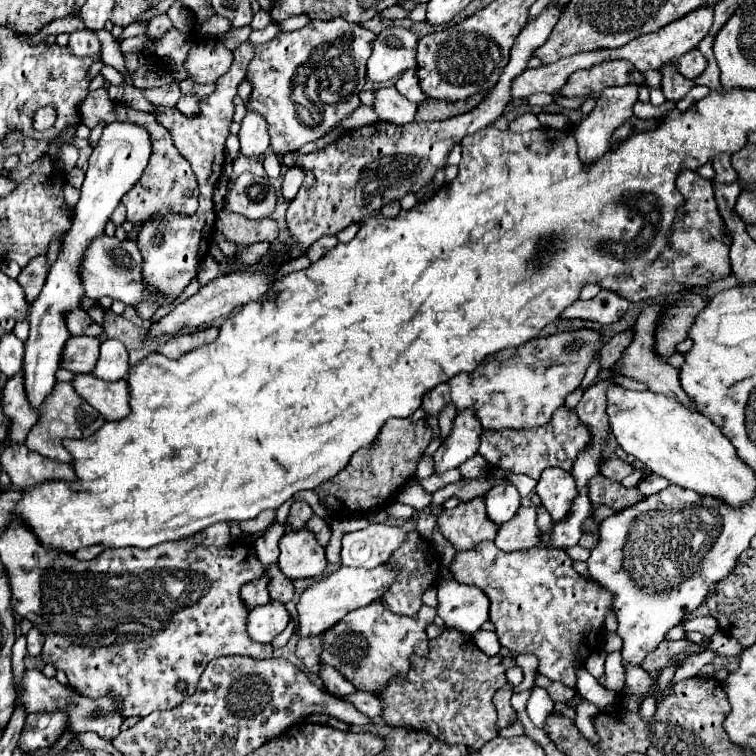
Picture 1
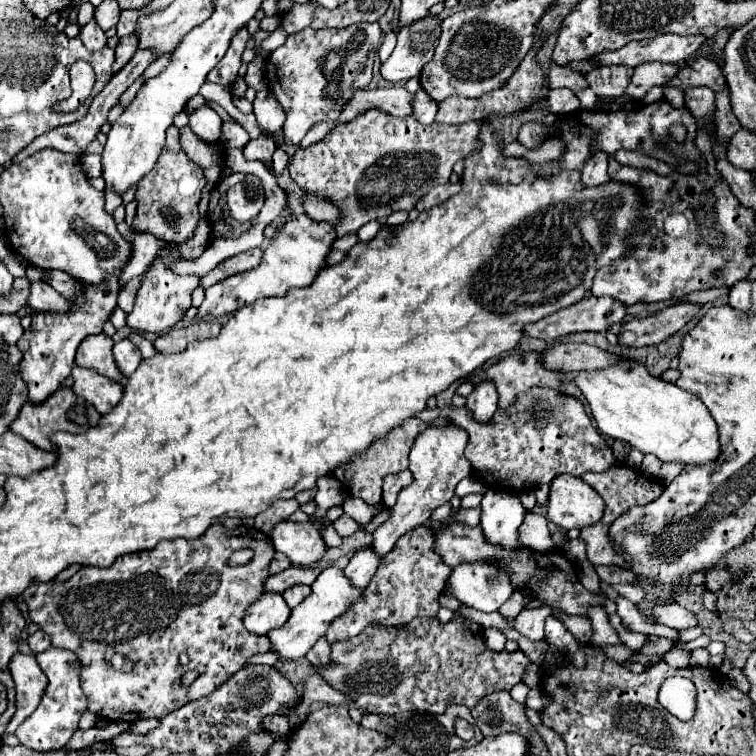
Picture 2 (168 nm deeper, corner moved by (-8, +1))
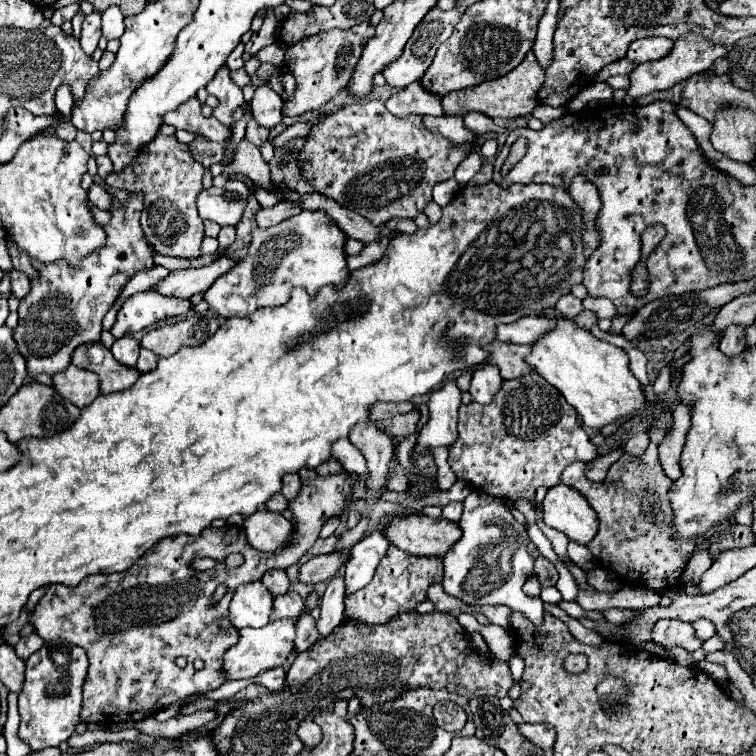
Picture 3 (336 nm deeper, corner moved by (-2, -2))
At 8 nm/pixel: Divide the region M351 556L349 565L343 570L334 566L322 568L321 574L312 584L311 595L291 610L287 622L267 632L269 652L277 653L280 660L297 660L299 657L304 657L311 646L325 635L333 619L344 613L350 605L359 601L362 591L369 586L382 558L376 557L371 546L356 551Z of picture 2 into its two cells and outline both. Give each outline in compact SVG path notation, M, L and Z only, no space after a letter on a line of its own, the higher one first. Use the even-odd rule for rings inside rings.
M371 546L356 551L351 556L349 565L342 571L346 579L349 580L350 585L362 592L369 586L382 558L376 557L376 553L372 552Z
M334 566L322 568L321 574L312 584L311 595L291 610L287 622L267 632L269 652L277 653L280 660L297 660L304 657L311 646L325 635L333 619L359 601L361 596L362 592L350 585L341 569Z

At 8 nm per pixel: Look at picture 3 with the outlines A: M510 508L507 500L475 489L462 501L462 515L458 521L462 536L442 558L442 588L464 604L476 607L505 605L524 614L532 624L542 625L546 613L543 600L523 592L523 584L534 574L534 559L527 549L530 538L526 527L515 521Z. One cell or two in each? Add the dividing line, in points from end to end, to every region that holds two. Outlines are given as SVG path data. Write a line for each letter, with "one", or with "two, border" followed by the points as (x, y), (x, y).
A: one

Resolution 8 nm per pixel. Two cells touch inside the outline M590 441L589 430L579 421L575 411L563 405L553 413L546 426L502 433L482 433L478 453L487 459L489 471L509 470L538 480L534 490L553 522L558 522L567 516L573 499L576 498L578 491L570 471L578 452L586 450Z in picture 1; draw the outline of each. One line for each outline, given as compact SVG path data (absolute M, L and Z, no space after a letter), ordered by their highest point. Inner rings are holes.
M563 405L553 413L553 417L546 426L508 430L502 433L482 433L478 453L487 459L490 465L489 471L509 470L538 480L543 470L550 467L570 472L578 452L586 450L590 441L589 430L579 421L575 411Z
M557 467L543 470L534 490L553 522L563 520L567 516L578 492L570 472Z

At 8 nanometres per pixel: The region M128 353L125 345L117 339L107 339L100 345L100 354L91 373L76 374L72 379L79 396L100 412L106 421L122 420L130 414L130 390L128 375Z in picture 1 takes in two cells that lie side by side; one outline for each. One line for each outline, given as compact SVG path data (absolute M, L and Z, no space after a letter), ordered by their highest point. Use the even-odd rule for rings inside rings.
M107 339L100 345L100 354L91 375L103 381L116 381L128 375L128 353L117 339Z
M81 373L74 376L72 384L79 396L93 406L96 412L100 412L106 421L122 420L130 414L130 390L126 377L116 381L103 381L90 373Z

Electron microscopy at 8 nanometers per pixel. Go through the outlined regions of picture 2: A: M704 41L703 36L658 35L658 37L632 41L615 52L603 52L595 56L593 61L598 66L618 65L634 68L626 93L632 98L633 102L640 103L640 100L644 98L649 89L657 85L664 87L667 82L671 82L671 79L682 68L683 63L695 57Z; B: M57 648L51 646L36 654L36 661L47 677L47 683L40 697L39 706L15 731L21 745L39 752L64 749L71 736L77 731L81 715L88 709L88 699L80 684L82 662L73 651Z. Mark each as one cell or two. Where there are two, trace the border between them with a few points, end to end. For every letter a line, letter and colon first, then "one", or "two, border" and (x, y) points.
A: two, border (682, 64), (647, 61), (638, 64), (634, 68)
B: one

